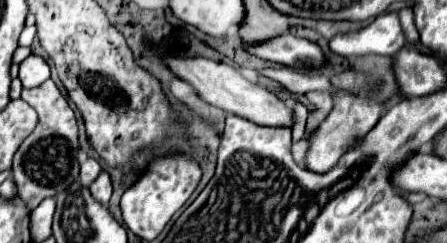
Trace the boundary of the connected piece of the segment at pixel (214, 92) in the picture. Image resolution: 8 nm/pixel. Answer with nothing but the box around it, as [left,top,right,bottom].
[167,57,295,127]

